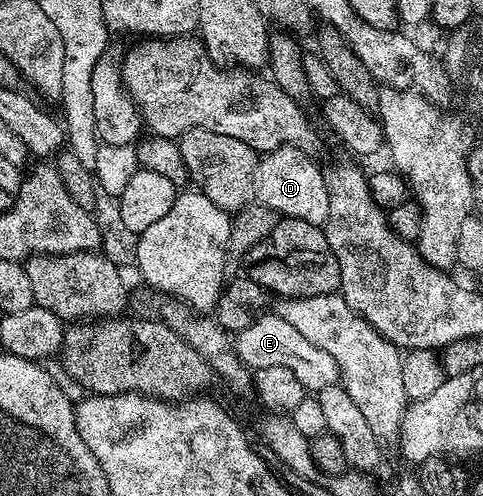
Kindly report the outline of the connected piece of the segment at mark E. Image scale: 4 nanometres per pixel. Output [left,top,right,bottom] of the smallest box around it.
[235,312,342,392]

